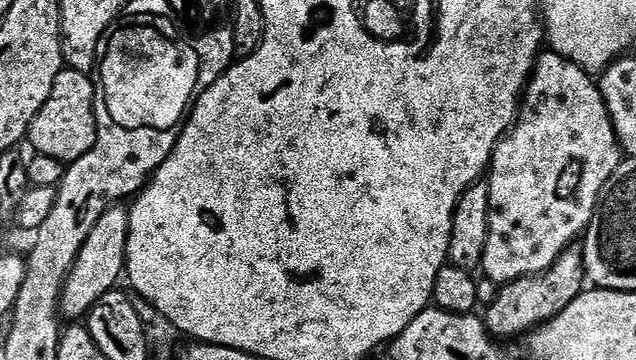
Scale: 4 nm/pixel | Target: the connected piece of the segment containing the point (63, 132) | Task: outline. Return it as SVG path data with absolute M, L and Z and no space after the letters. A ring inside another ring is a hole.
M63 69L51 85L51 97L43 101L43 109L35 113L29 126L27 143L39 155L55 157L55 161L66 165L79 161L97 140L97 100L98 88L89 80L90 76L83 71Z

